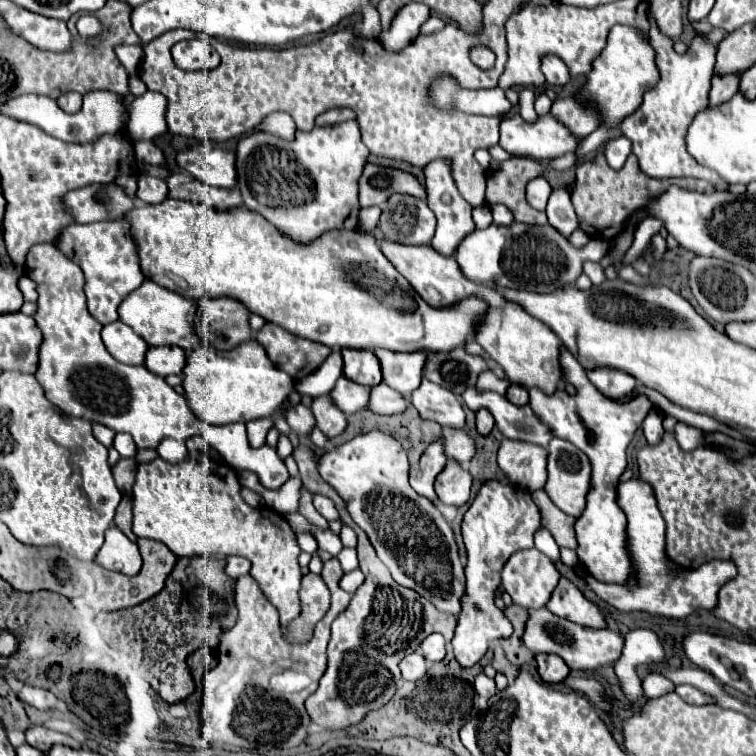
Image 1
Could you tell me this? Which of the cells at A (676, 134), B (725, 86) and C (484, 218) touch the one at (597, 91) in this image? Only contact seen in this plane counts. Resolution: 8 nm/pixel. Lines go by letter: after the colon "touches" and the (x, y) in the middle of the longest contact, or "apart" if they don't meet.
A: touches (650, 88)
B: apart
C: apart

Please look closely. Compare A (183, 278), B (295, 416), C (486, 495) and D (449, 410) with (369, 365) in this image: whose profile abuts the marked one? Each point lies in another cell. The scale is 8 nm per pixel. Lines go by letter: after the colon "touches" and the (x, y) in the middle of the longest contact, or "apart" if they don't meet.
A: touches (356, 348)
B: apart
C: apart
D: apart

